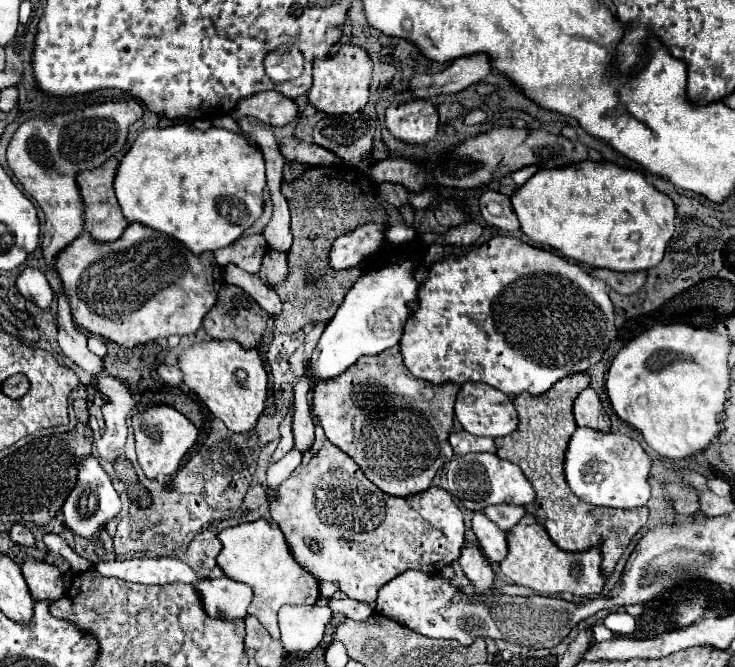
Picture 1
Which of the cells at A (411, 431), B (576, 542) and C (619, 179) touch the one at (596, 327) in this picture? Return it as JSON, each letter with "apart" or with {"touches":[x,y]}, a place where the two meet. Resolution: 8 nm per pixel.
{"A":{"touches":[419,377]},"B":{"touches":[550,388]},"C":{"touches":[558,253]}}

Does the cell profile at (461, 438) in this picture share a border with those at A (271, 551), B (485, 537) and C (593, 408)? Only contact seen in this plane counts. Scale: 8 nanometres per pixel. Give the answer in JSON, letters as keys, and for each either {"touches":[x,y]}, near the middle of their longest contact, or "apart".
{"A":"apart","B":"apart","C":"apart"}

